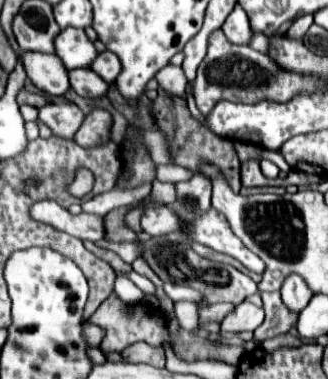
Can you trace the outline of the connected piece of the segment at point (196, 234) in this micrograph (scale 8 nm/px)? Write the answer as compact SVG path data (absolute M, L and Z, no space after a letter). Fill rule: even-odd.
M209 209L203 217L199 217L191 225L191 239L207 245L219 253L235 257L253 273L261 275L265 271L265 263L253 251L245 249L241 239L237 239L237 235L231 231L227 219L221 213L217 213L215 209Z

